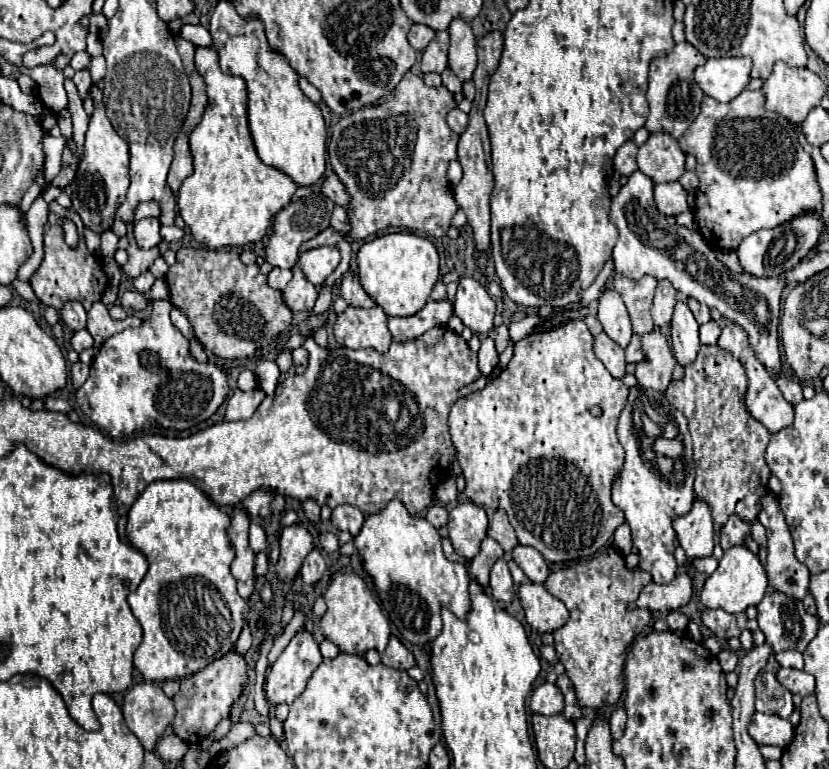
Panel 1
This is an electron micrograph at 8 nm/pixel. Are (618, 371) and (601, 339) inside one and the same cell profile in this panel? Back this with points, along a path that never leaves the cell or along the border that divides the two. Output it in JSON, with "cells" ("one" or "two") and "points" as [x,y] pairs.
{"cells":"one","points":[[610,354]]}

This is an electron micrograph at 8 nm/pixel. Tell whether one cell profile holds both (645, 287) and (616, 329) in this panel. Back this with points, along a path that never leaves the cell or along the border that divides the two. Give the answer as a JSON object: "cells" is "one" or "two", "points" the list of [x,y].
{"cells":"two","points":[[606,288],[614,289],[617,293],[619,293],[621,299],[625,302],[625,307],[627,308],[634,334]]}

